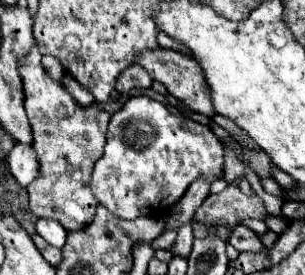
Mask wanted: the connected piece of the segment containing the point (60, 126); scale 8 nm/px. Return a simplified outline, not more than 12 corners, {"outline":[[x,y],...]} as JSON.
{"outline":[[19,64],[39,176],[29,208],[67,232],[95,216],[111,114]]}

